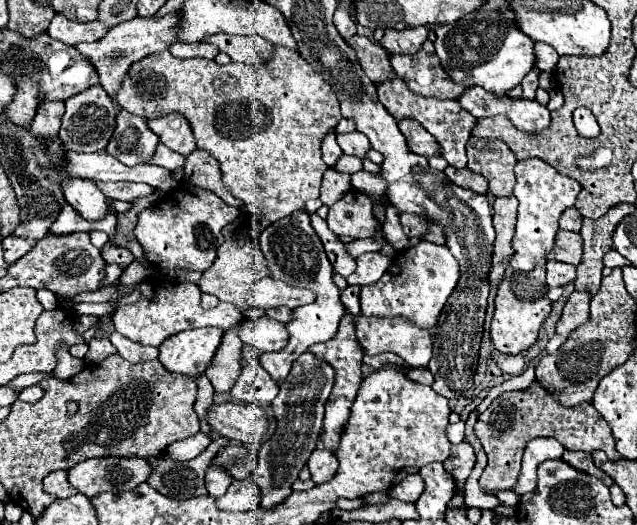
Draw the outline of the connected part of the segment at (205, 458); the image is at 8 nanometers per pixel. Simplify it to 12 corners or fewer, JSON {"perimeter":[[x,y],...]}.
{"perimeter":[[219,437],[191,461],[149,457],[147,483],[173,499],[207,495],[203,477]]}

